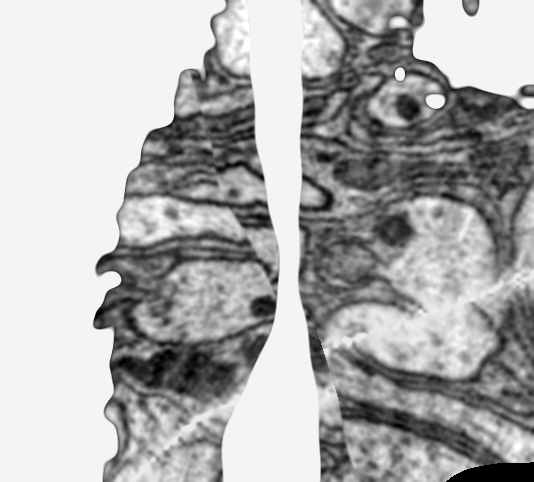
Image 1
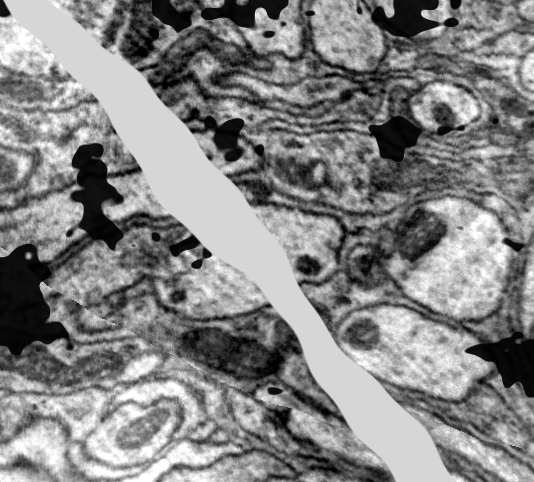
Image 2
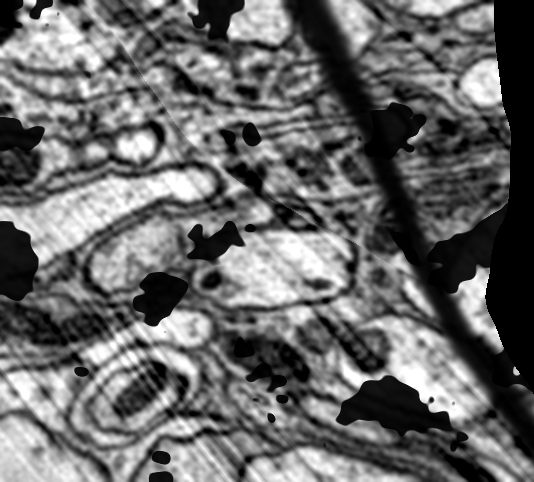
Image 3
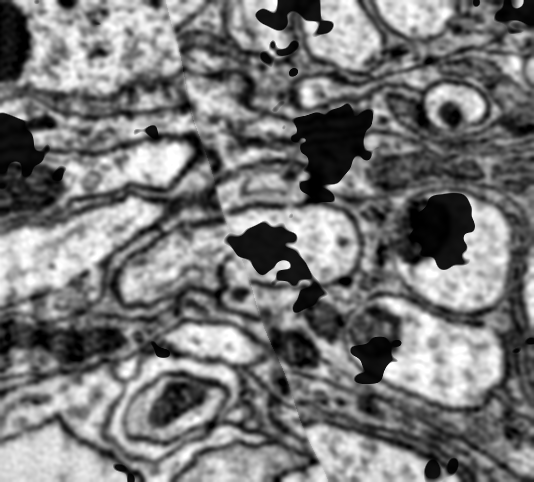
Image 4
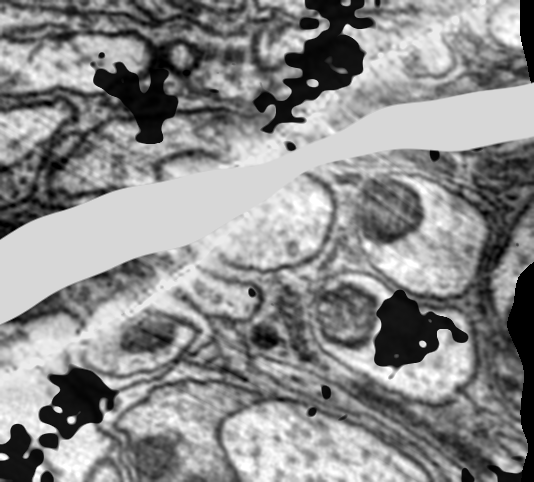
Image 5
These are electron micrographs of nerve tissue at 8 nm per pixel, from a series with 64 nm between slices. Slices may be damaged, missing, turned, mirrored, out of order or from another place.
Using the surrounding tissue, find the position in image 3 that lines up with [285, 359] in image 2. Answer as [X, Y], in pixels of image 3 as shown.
[306, 356]

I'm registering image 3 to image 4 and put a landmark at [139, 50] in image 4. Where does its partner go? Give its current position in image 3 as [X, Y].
[103, 3]

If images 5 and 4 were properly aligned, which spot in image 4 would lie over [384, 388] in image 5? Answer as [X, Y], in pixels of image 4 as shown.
[422, 400]

